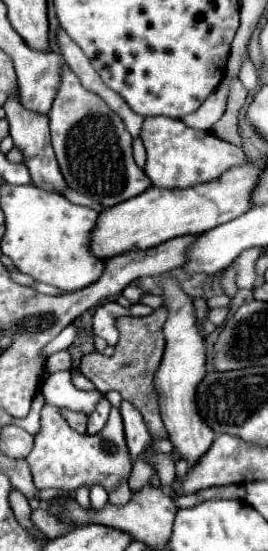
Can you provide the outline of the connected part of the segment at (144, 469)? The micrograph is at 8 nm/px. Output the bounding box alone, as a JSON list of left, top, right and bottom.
[129,457,155,491]

